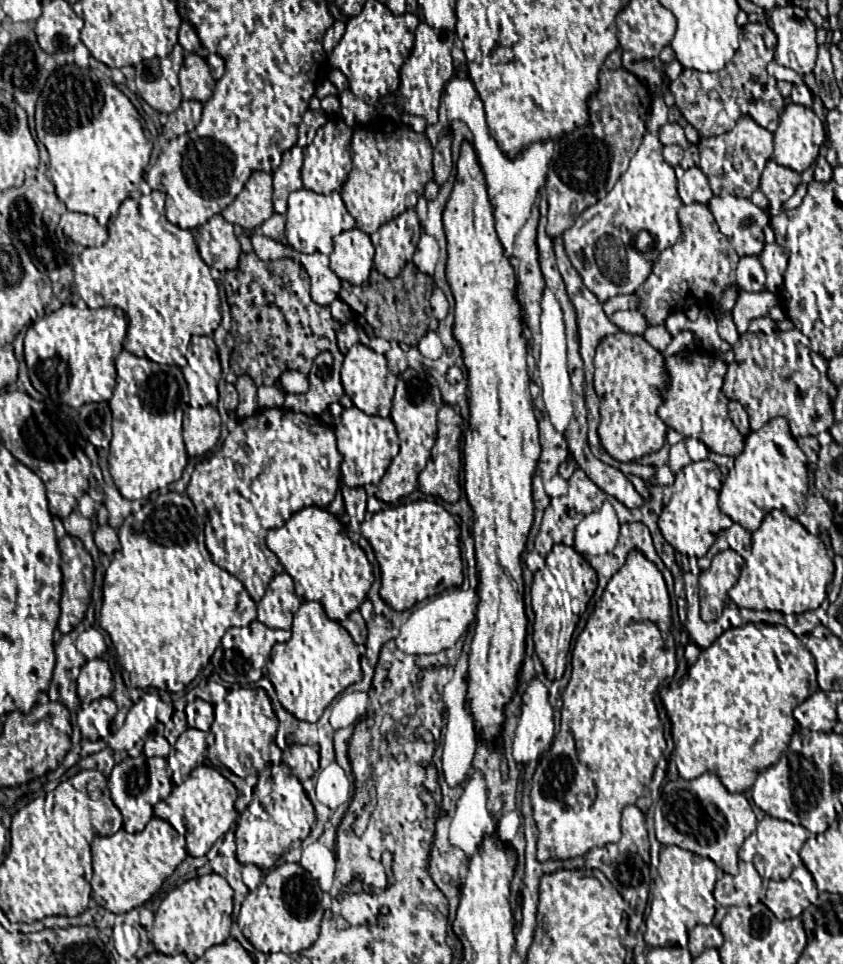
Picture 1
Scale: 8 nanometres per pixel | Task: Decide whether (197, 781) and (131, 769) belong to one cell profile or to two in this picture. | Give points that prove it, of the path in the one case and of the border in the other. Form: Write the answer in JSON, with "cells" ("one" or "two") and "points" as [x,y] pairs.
{"cells":"two","points":[[153,816],[153,806],[168,798],[174,785]]}

